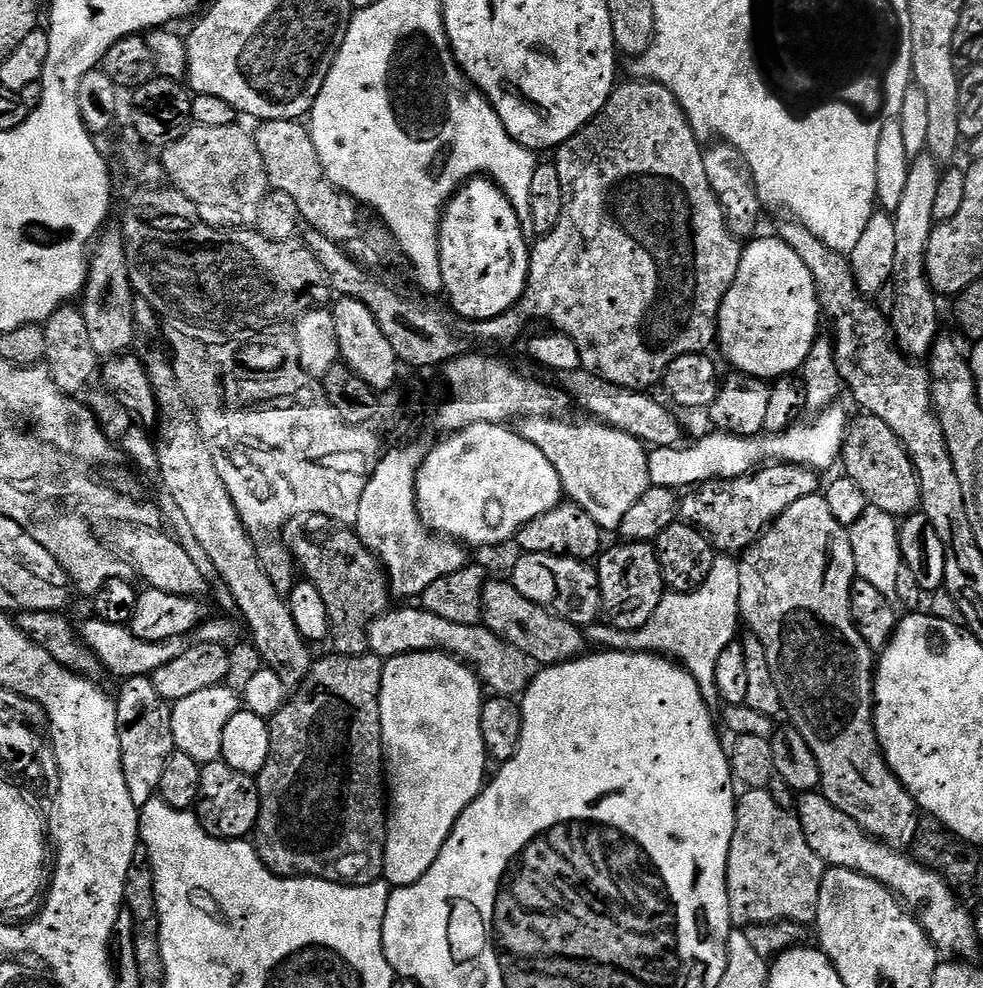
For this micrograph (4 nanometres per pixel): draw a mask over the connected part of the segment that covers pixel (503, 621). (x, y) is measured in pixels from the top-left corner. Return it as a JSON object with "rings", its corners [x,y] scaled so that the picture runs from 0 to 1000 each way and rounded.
{"rings":[[[497,586],[493,590],[490,632],[505,644],[510,644],[515,651],[531,658],[538,669],[545,671],[546,668],[549,674],[574,672],[596,660],[596,644],[591,633],[581,632],[571,623],[557,619],[551,613],[539,609],[539,605],[531,605],[531,601],[527,601],[527,597],[523,597],[516,586]]]}

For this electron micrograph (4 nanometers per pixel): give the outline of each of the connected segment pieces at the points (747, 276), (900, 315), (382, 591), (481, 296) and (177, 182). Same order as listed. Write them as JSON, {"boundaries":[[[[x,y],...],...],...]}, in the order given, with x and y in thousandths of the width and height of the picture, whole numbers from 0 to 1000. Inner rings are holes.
{"boundaries":[[[[792,238],[775,239],[766,242],[762,246],[766,247],[762,251],[760,248],[753,256],[751,277],[732,311],[730,352],[732,348],[738,362],[749,371],[746,373],[750,378],[784,387],[796,381],[813,378],[817,373],[830,341],[836,336],[836,313],[830,286],[820,265],[816,265],[816,261],[812,261],[812,257],[808,257],[808,253],[804,253],[804,249],[796,245]]],[[[944,156],[931,159],[927,163],[922,180],[922,192],[918,195],[918,204],[909,216],[914,257],[907,278],[911,294],[911,312],[905,317],[905,327],[908,336],[911,337],[916,355],[925,362],[943,361],[957,335],[956,312],[952,309],[954,298],[948,293],[942,277],[942,255],[946,249],[948,232],[954,226],[950,217],[950,199],[954,197],[958,179],[958,170],[956,172],[955,169],[957,170],[957,167]]],[[[342,536],[327,547],[316,547],[313,543],[301,543],[295,550],[295,558],[300,570],[310,579],[312,590],[318,591],[328,601],[328,609],[332,609],[334,622],[334,639],[336,641],[337,659],[343,664],[368,664],[374,660],[374,635],[384,623],[396,618],[397,596],[393,576],[386,565],[374,556],[361,537]]],[[[481,180],[457,202],[448,220],[448,268],[451,299],[460,307],[459,315],[473,324],[502,324],[525,311],[537,288],[539,243],[529,228],[527,217],[512,192],[499,180]]],[[[243,124],[192,129],[181,144],[173,144],[161,158],[174,189],[199,206],[215,231],[259,228],[262,213],[275,193],[273,167],[267,162],[257,135],[244,129]]]]}

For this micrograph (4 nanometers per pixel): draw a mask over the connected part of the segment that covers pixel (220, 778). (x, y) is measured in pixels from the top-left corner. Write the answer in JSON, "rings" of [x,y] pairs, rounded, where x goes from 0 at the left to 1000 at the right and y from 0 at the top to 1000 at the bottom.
{"rings":[[[226,768],[207,774],[205,796],[201,800],[198,823],[203,835],[215,846],[224,850],[246,850],[255,847],[260,840],[264,823],[264,795],[261,786],[246,783],[246,779],[238,779]]]}

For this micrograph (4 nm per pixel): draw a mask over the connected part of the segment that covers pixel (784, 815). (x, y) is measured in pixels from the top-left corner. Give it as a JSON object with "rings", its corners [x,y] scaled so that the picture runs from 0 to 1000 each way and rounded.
{"rings":[[[760,799],[750,809],[748,842],[740,870],[740,911],[744,931],[751,939],[793,931],[822,937],[831,927],[841,876],[824,859],[813,827],[804,824],[784,802]]]}

